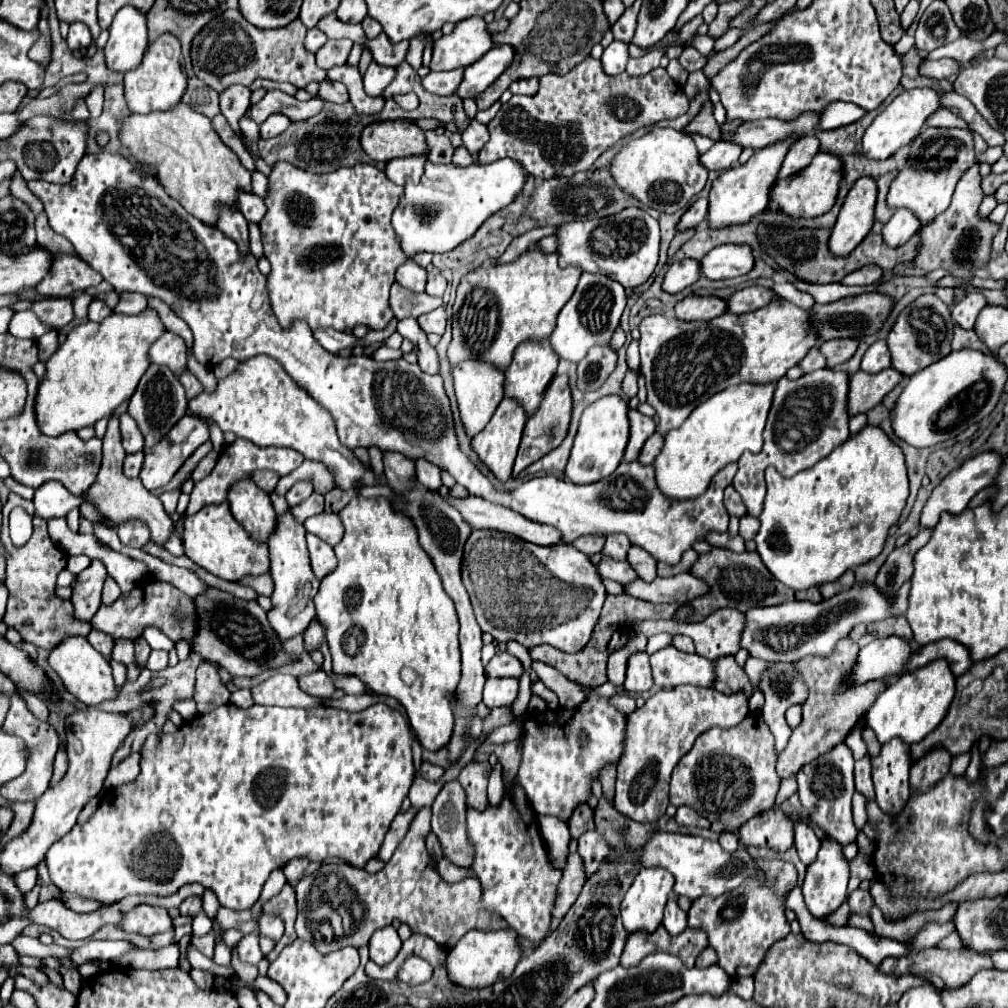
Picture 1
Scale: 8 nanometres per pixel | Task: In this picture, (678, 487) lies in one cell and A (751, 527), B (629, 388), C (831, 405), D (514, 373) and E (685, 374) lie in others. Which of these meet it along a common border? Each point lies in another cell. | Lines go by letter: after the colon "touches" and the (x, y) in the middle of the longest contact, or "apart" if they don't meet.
A: apart
B: apart
C: touches (763, 429)
D: apart
E: touches (715, 395)

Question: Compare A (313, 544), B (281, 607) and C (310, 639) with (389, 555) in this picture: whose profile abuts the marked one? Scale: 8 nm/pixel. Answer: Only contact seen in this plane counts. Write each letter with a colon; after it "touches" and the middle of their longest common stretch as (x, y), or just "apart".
A: touches (336, 563)
B: touches (314, 597)
C: touches (324, 626)

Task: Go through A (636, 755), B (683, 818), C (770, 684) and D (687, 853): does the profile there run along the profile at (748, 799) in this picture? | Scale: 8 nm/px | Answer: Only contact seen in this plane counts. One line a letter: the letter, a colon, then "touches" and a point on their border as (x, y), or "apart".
A: touches (692, 745)
B: touches (691, 807)
C: touches (770, 732)
D: apart

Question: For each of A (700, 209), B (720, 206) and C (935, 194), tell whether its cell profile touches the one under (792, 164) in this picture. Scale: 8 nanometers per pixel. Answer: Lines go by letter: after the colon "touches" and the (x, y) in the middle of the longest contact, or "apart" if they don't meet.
A: apart
B: touches (783, 158)
C: apart

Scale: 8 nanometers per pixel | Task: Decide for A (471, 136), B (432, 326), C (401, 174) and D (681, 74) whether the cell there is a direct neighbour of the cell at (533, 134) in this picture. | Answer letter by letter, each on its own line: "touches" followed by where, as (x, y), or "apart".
A: touches (487, 140)
B: apart
C: touches (509, 157)
D: touches (672, 79)

